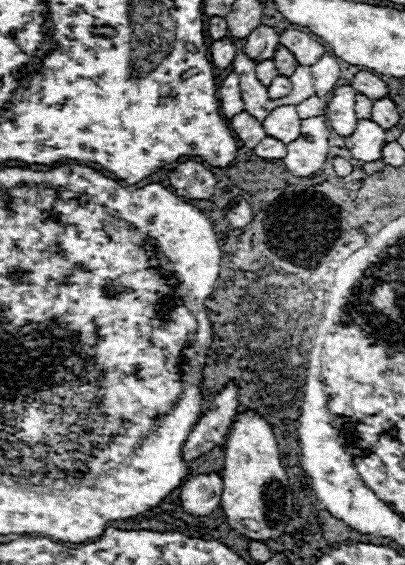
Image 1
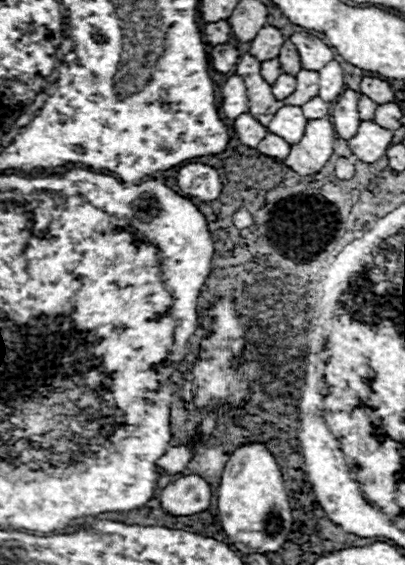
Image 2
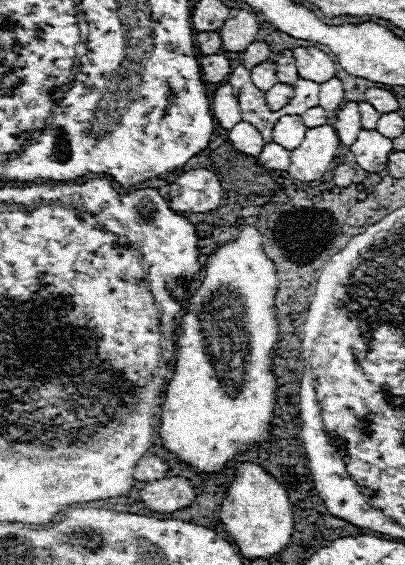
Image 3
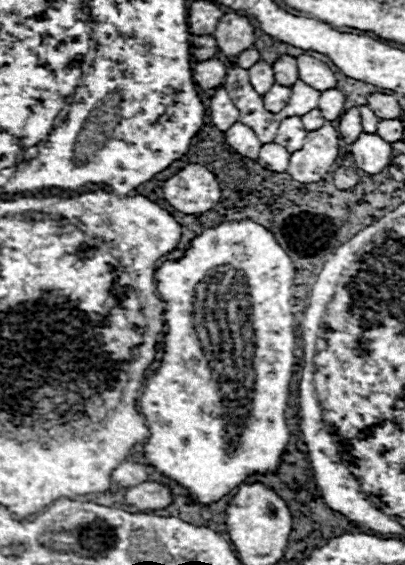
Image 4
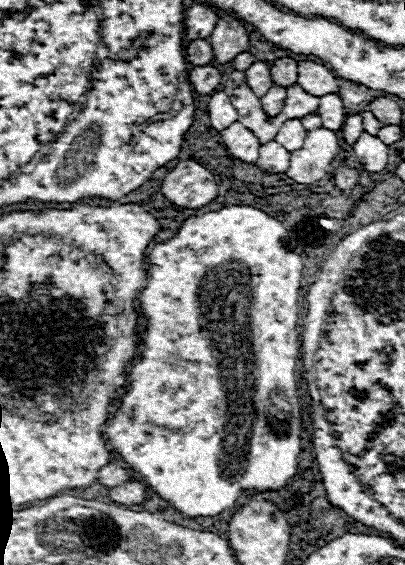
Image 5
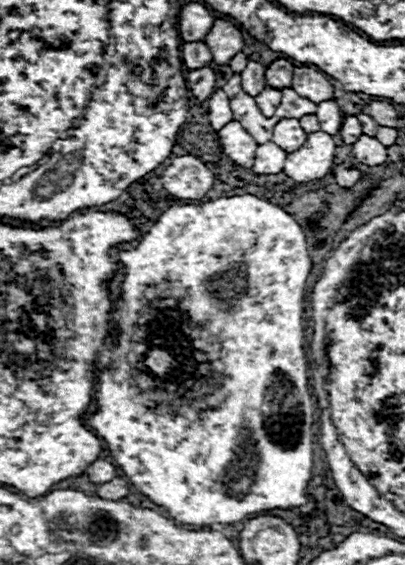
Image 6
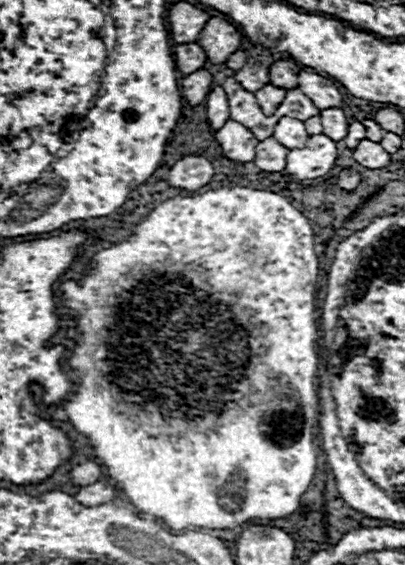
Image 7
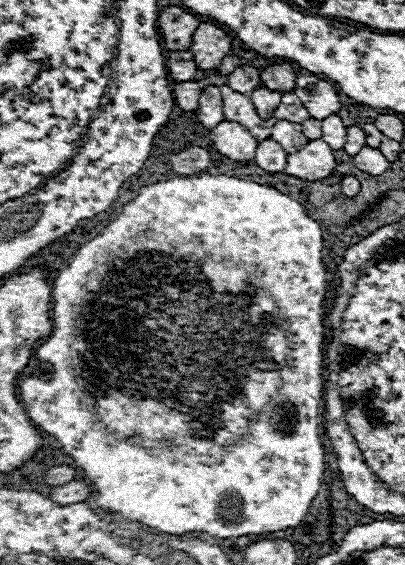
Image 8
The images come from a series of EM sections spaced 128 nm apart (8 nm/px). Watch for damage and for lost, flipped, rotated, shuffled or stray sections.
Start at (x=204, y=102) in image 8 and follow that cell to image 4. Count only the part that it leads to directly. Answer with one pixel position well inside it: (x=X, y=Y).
(x=224, y=112)

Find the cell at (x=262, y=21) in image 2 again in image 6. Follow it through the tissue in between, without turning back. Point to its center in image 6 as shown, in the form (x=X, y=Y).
(x=225, y=40)

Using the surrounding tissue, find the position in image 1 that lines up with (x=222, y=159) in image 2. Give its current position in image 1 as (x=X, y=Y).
(x=218, y=163)

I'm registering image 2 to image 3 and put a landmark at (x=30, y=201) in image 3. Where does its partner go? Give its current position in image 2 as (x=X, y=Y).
(x=28, y=201)

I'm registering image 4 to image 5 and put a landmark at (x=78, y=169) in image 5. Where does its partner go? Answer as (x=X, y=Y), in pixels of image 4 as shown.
(x=78, y=169)

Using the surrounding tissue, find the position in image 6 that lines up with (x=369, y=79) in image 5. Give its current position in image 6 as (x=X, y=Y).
(x=362, y=79)

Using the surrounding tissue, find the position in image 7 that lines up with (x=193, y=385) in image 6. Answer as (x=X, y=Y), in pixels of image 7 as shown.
(x=191, y=383)

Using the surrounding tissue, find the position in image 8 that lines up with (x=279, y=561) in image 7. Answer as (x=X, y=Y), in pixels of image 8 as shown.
(x=284, y=562)

